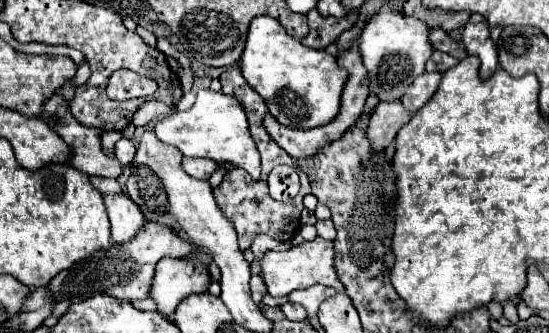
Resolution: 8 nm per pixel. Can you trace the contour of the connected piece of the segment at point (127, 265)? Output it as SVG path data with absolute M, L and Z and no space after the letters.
M144 222L140 232L130 242L112 244L106 250L96 250L90 258L80 260L72 268L60 272L48 284L48 290L52 292L54 300L68 300L68 302L80 302L94 294L108 294L120 300L142 300L150 296L154 268L160 258L164 256L182 258L182 256L190 256L194 250L196 250L194 244L182 240L166 224Z

